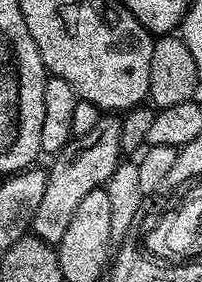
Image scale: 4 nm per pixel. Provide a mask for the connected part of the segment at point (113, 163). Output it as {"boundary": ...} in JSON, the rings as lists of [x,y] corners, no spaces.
{"boundary":[[[102,115],[99,123],[87,135],[69,142],[60,153],[52,158],[53,166],[48,166],[47,188],[43,191],[43,200],[35,207],[35,215],[31,226],[32,236],[56,246],[63,239],[71,218],[75,215],[75,207],[79,207],[89,192],[102,188],[109,177],[122,164],[123,154],[119,143],[120,120],[113,115]]]}

